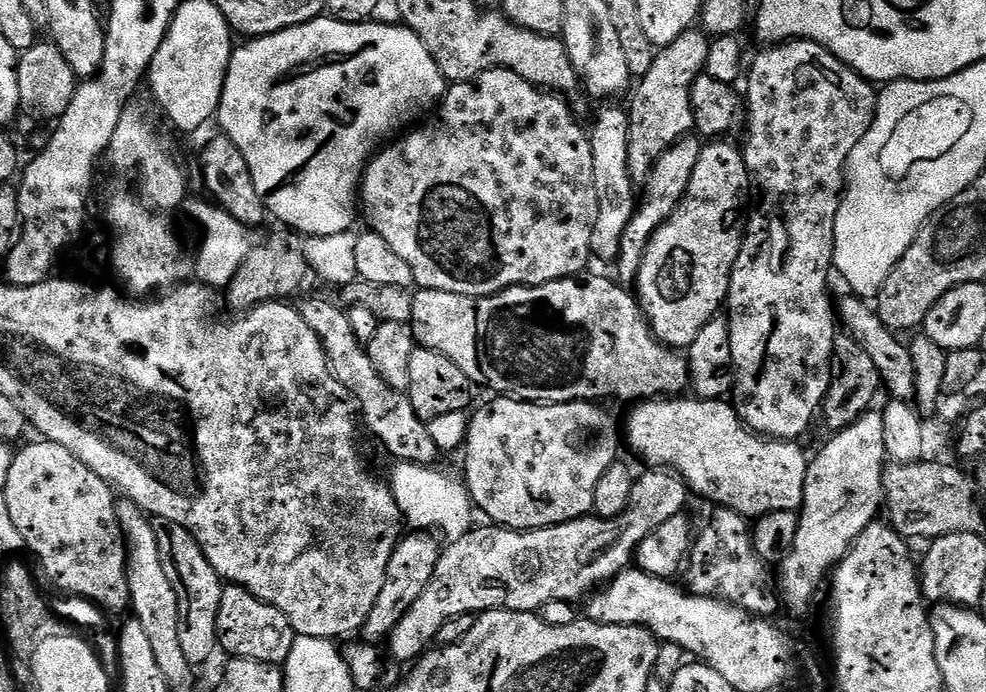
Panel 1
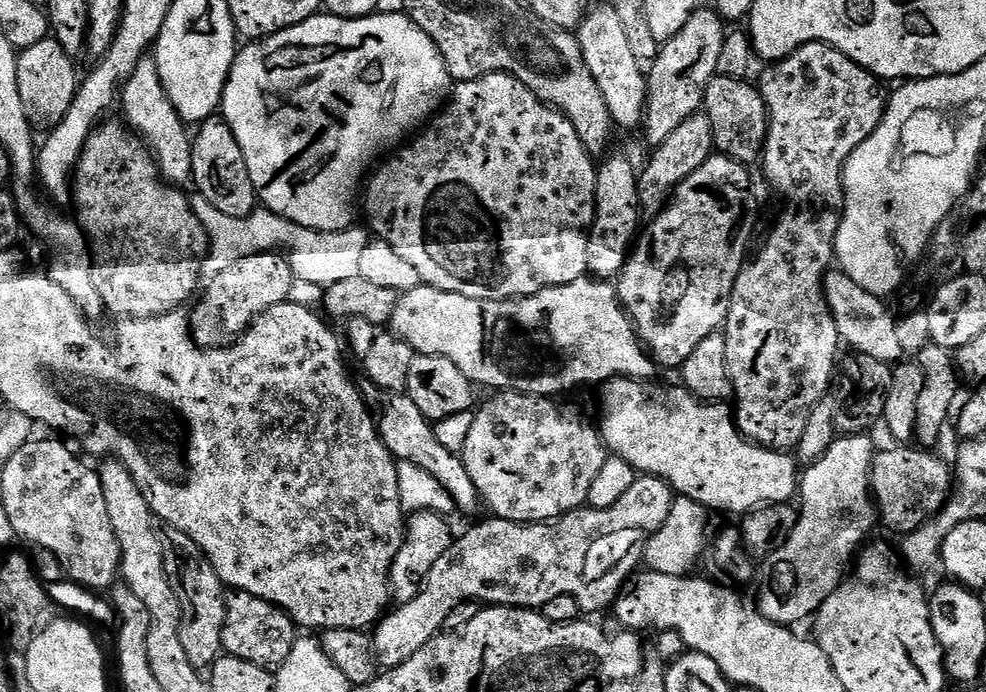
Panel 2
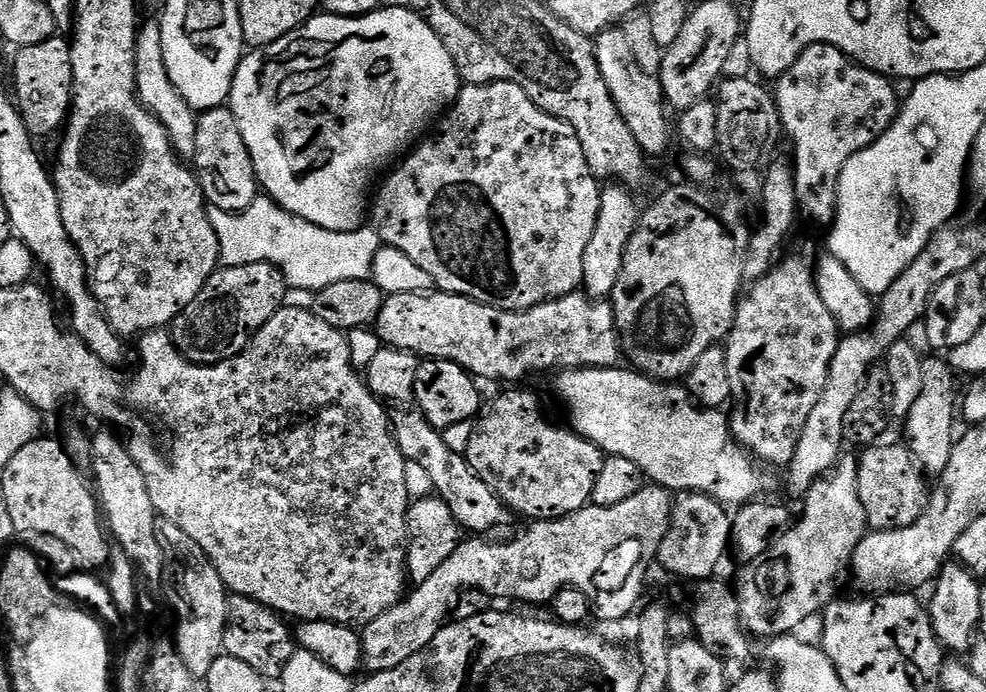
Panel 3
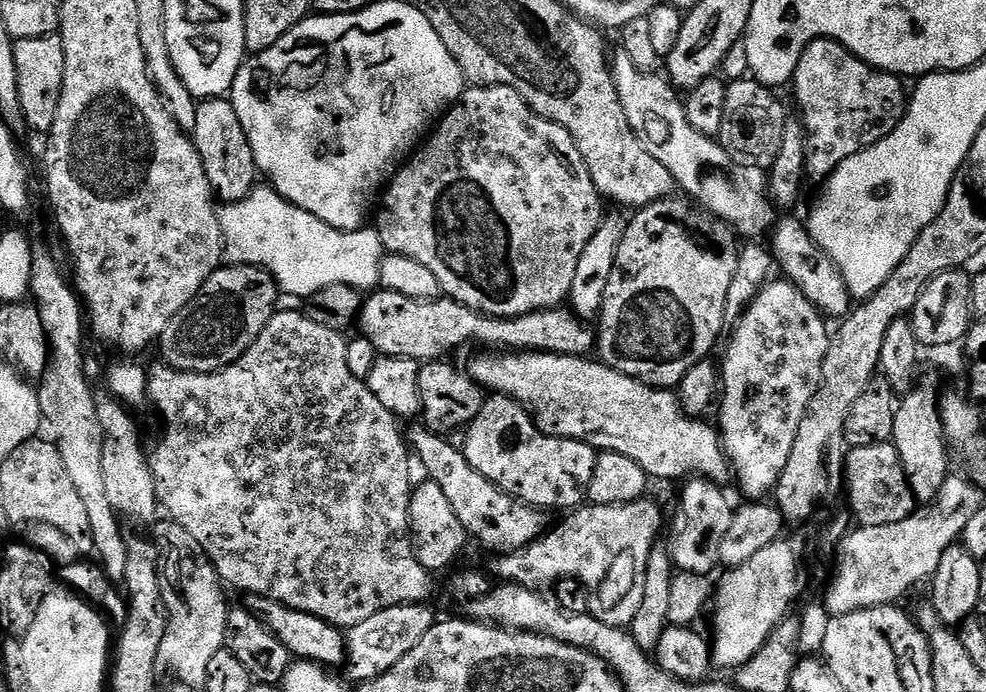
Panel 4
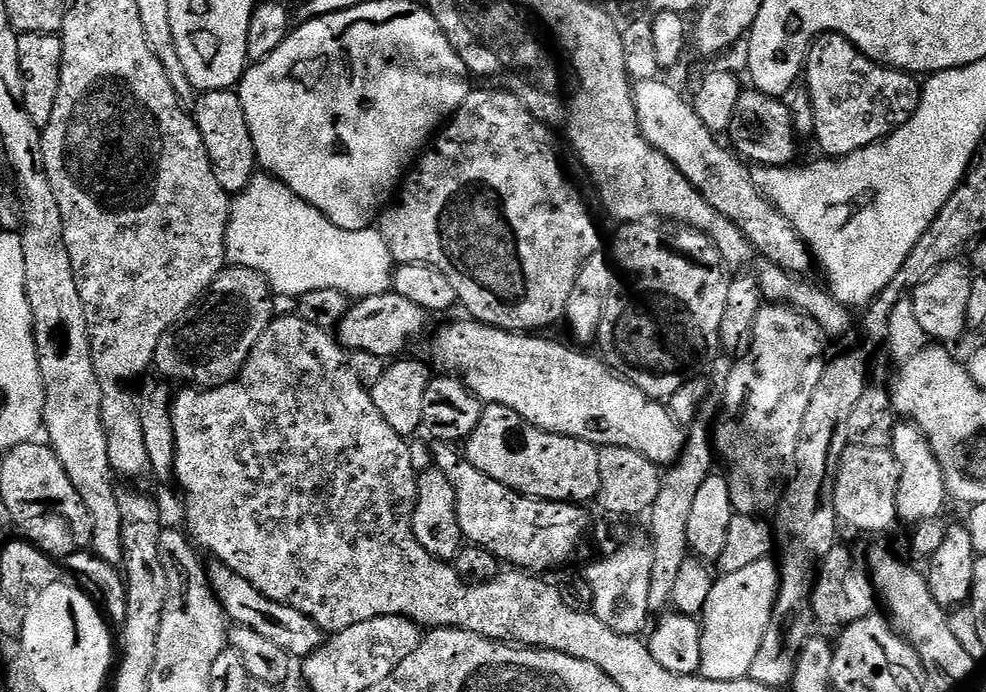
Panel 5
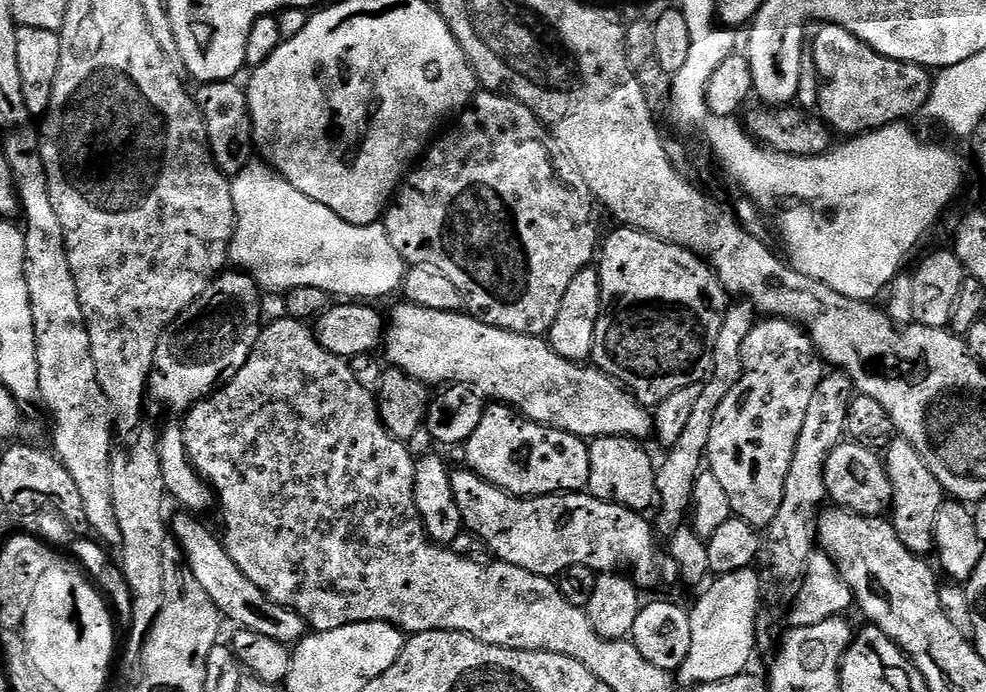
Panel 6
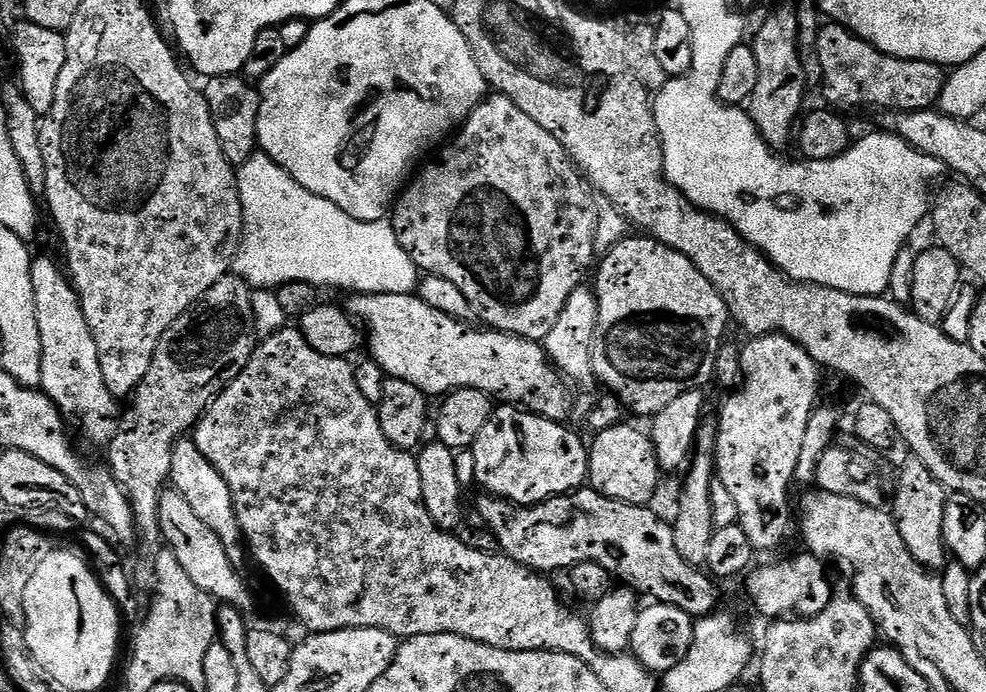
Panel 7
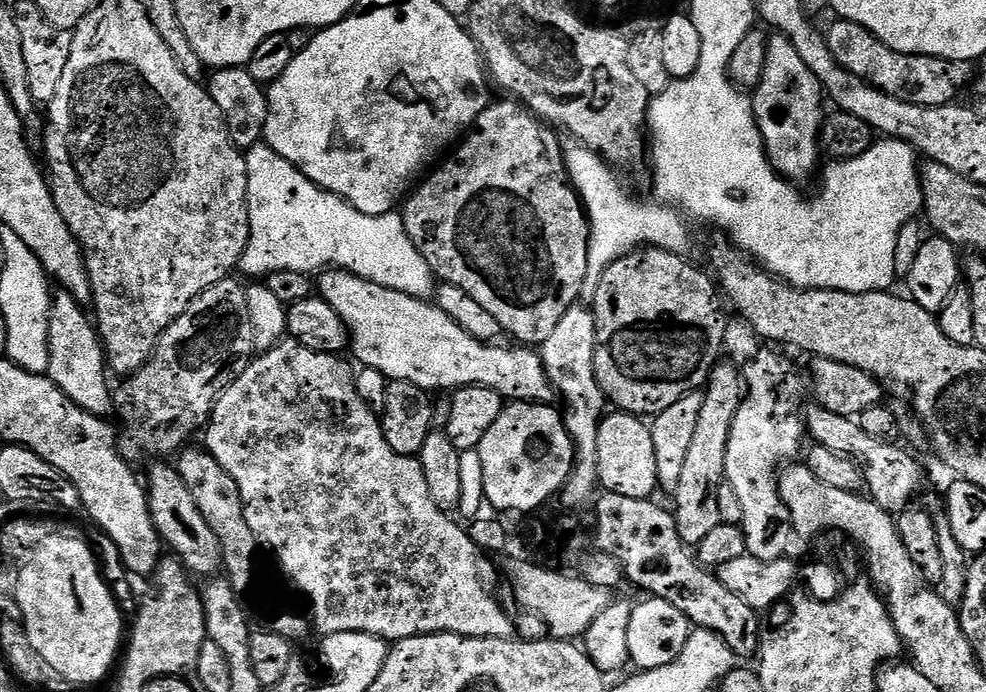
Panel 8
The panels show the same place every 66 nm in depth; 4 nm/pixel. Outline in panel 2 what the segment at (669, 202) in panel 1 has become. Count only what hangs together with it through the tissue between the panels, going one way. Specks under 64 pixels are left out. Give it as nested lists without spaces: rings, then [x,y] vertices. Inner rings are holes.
[[[703,110],[686,118],[686,122],[681,122],[666,137],[666,142],[657,144],[651,149],[652,157],[637,177],[641,209],[648,214],[659,212],[667,204],[677,185],[681,184],[690,174],[694,174],[698,166],[702,166],[713,156],[715,146],[714,132],[710,130],[710,118]]]

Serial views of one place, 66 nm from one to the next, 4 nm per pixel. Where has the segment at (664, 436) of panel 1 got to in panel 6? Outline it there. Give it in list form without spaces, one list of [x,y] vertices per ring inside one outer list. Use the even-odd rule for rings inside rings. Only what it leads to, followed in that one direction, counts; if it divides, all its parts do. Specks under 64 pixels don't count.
[[[400,302],[400,305],[393,310],[392,316],[390,312],[390,323],[387,325],[386,335],[382,341],[382,352],[388,355],[389,361],[387,360],[387,363],[391,365],[391,367],[401,368],[402,371],[406,374],[410,374],[410,378],[414,378],[419,384],[425,386],[433,386],[432,384],[436,384],[435,386],[462,384],[466,388],[472,388],[475,392],[479,392],[481,396],[487,398],[489,401],[499,402],[515,408],[521,416],[526,417],[527,420],[534,421],[535,424],[542,424],[546,428],[557,428],[563,432],[569,432],[570,434],[580,437],[580,439],[585,442],[591,442],[603,436],[631,436],[634,440],[644,442],[647,441],[647,436],[651,437],[654,432],[653,413],[645,408],[644,405],[638,403],[638,401],[632,397],[628,389],[623,388],[621,384],[617,384],[616,381],[610,379],[604,372],[599,372],[594,366],[585,366],[583,363],[575,360],[562,358],[552,349],[552,345],[548,343],[547,339],[538,336],[523,336],[522,334],[514,334],[510,330],[495,328],[486,322],[474,319],[474,317],[468,315],[467,311],[464,310],[458,312],[443,312],[442,310],[423,308],[417,304]]]

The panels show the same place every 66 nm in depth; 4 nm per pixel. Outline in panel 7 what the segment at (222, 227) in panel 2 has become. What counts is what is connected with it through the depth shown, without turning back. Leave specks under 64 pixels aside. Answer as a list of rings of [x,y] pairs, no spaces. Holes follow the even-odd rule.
[[[255,151],[246,163],[237,169],[239,200],[243,210],[243,234],[240,246],[232,261],[233,275],[246,281],[249,287],[259,290],[268,287],[274,290],[290,281],[305,281],[317,288],[323,285],[344,288],[346,292],[359,293],[415,293],[418,288],[416,264],[402,250],[396,232],[389,221],[375,220],[363,223],[346,214],[328,199],[312,194],[290,175],[278,162],[262,151]]]

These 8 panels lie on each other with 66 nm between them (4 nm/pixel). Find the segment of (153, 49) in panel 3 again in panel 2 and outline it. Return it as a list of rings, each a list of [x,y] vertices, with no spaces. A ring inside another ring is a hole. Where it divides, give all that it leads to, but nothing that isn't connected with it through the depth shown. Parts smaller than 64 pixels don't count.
[[[155,55],[143,56],[138,62],[134,74],[118,93],[118,104],[124,107],[123,119],[128,127],[148,145],[156,157],[161,177],[173,186],[188,184],[192,180],[192,136],[162,86]]]

